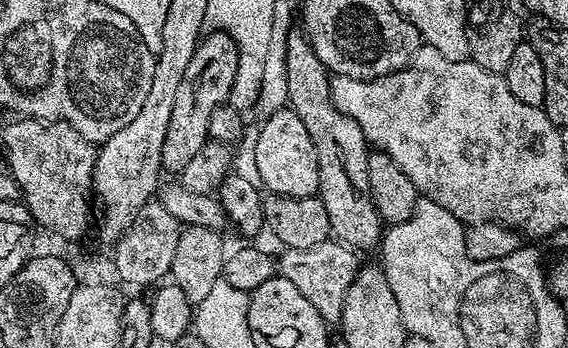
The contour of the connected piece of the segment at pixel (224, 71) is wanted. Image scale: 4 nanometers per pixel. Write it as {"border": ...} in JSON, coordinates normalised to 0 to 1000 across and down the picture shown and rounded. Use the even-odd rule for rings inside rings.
{"border":[[[393,95],[354,109],[345,126],[342,164],[327,187],[320,244],[313,244],[313,270],[306,279],[306,313],[299,313],[299,362],[292,368],[292,405],[285,405],[283,483],[290,494],[315,497],[359,411],[368,408],[370,325],[389,305],[407,276],[412,221],[423,201],[423,147],[414,118]]]}

